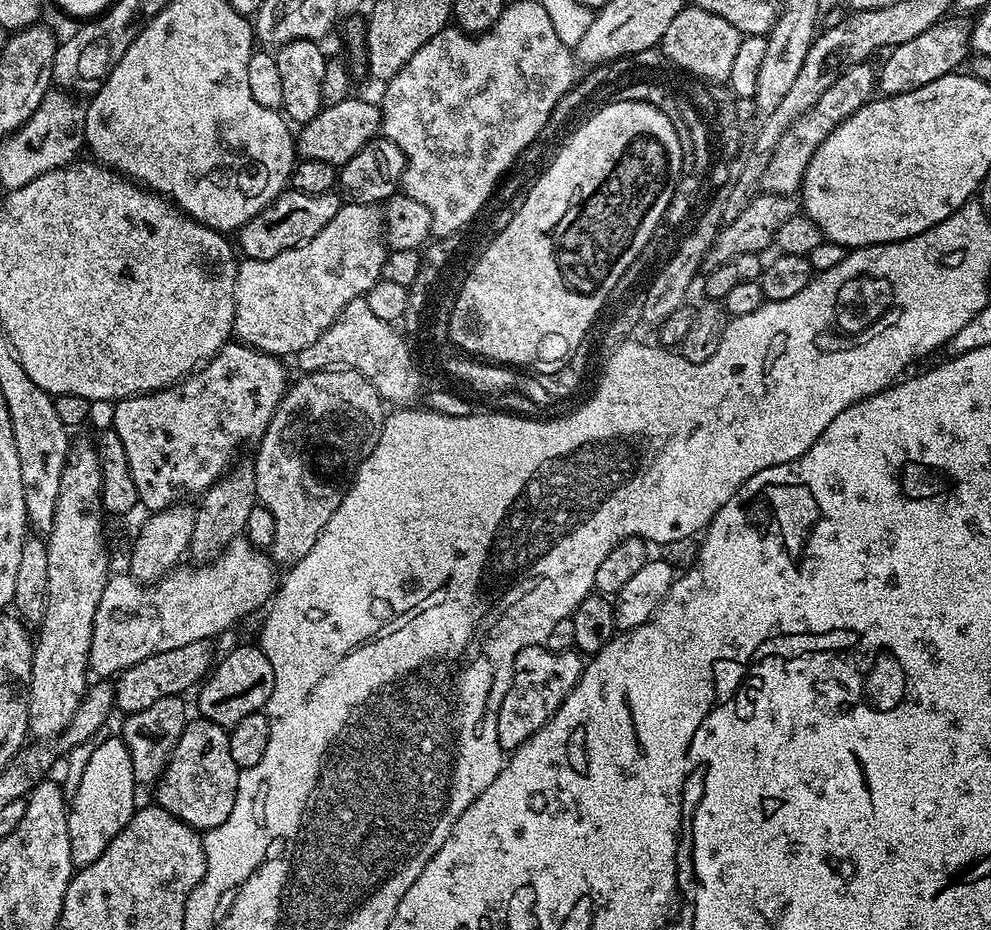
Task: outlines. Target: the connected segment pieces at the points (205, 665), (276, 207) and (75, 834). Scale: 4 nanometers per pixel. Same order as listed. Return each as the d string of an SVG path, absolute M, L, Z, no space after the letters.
M199 640L190 642L186 646L178 646L178 650L166 650L162 654L154 654L142 658L142 662L132 664L119 673L114 684L114 704L121 713L127 714L146 710L158 698L170 698L171 696L183 697L184 692L191 693L203 681L213 665L212 652L209 641Z
M286 190L270 206L266 206L266 210L250 218L250 222L246 222L244 227L239 229L239 251L241 248L244 251L243 255L250 260L269 260L286 250L297 248L314 238L314 234L318 234L322 226L331 222L334 214L338 214L341 203L341 197L335 191L311 196L295 190Z
M119 738L103 740L93 747L86 762L86 770L82 770L80 785L71 793L68 809L70 838L76 842L80 840L80 836L84 836L85 846L96 848L95 850L104 849L108 841L122 831L126 822L130 822L133 812L138 807L130 750Z

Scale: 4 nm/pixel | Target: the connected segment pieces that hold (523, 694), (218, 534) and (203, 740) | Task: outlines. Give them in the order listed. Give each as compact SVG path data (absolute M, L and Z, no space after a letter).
M531 644L516 655L512 663L512 677L507 691L502 694L496 715L498 742L505 754L522 747L553 716L556 707L572 692L572 686L578 682L581 671L582 656L576 650L553 650Z
M240 464L236 469L225 471L219 480L203 493L201 504L196 508L194 534L190 545L191 555L215 557L231 540L237 539L245 531L250 518L250 510L257 507L256 473L253 465Z
M203 718L193 719L185 726L168 764L154 785L155 803L191 828L207 830L222 826L222 822L230 818L230 810L234 810L241 771L230 755L226 729Z

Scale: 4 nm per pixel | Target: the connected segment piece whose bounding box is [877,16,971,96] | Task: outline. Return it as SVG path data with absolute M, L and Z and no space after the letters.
M956 16L946 18L930 30L916 35L910 42L895 45L889 51L890 56L882 68L878 70L877 91L885 96L908 93L959 69L963 65L962 60L970 52L971 25L968 22L959 22L958 19L960 18Z

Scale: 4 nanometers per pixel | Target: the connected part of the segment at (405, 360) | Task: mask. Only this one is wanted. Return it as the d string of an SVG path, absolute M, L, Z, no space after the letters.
M367 299L351 300L342 314L338 314L335 322L324 331L322 338L318 338L318 342L296 353L294 363L304 374L323 372L337 366L352 368L372 383L381 400L389 405L396 404L392 406L408 406L416 396L416 376L412 373L412 356L403 338L396 324L382 322L382 318L374 315Z

